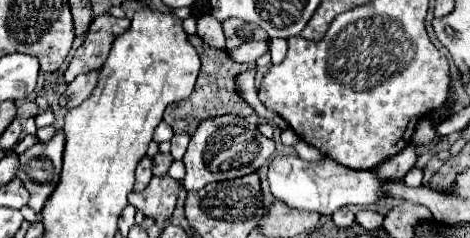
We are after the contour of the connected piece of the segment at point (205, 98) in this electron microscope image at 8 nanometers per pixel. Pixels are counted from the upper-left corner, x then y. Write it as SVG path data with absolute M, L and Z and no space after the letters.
M213 56L211 60L221 60L219 64L221 64L221 68L225 66L225 72L209 74L209 72L203 72L203 70L201 70L199 76L197 76L197 84L195 84L193 94L191 94L187 100L175 102L175 104L171 104L171 106L165 110L163 120L173 128L175 134L193 134L193 132L197 130L197 124L199 124L201 120L205 120L205 118L215 118L215 116L223 116L223 114L237 114L237 116L241 116L241 118L247 118L249 114L253 114L253 108L251 108L245 100L239 98L237 88L235 88L235 78L243 72L243 70L241 70L241 64L237 64L237 62L233 62L233 60L229 62L227 56L225 56L225 60L223 60L223 56L219 56L219 58Z

